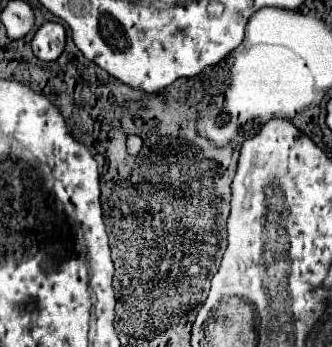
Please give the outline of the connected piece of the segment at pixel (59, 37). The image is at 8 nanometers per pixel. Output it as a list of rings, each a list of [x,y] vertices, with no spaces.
[[[45,22],[33,36],[31,46],[39,60],[57,60],[65,48],[65,28],[57,22]]]

